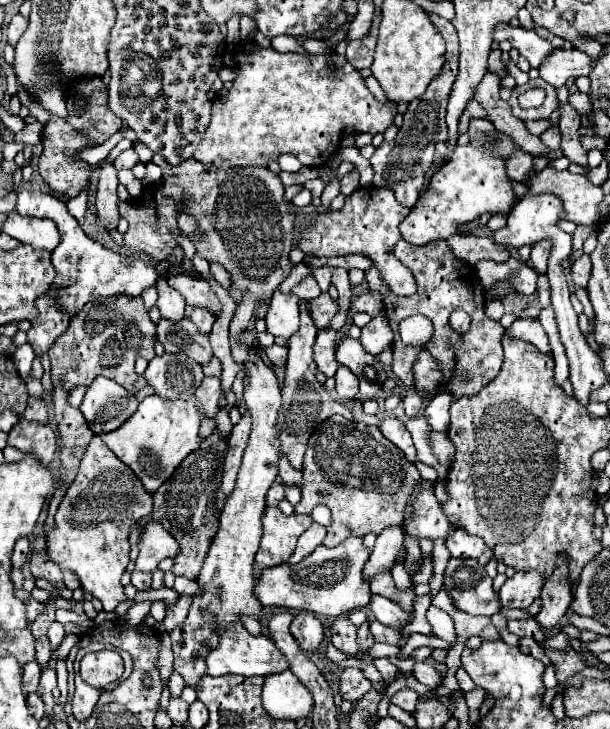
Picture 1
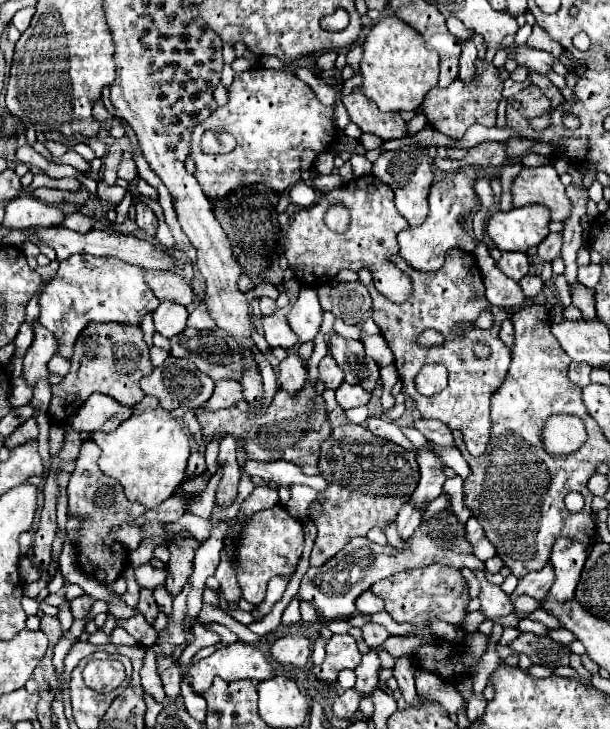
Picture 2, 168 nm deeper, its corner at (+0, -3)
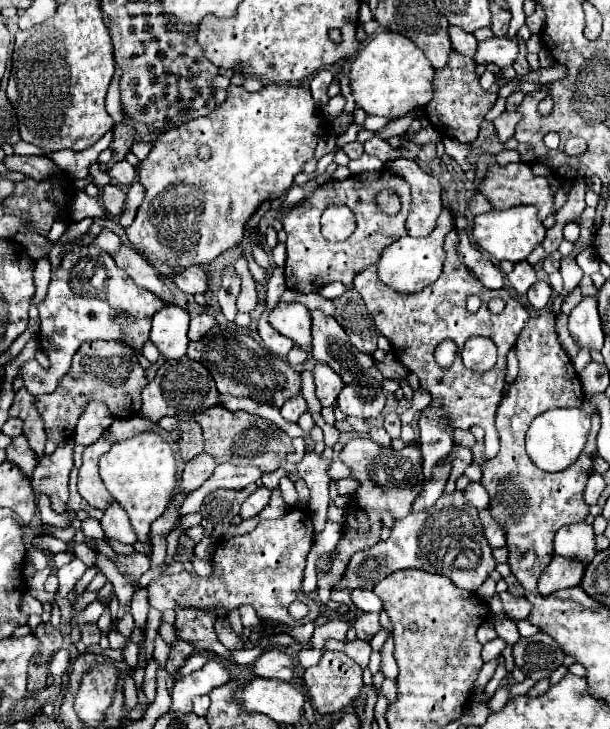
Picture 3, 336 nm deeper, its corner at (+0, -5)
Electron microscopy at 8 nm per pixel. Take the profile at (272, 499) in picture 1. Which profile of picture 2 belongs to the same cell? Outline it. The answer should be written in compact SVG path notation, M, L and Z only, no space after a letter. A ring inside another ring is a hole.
M259 486L251 492L251 496L241 504L241 512L245 514L245 518L253 516L255 512L259 510L265 510L265 508L273 508L279 504L279 496L277 496L277 490L271 490L267 486Z

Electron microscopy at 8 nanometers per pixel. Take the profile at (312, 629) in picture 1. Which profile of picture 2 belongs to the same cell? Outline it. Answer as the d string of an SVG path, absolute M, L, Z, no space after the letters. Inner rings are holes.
M285 636L271 646L271 660L285 668L303 668L311 656L311 642L305 636Z

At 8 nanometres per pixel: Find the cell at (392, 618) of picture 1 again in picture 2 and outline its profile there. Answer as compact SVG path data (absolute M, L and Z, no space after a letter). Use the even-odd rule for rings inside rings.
M365 590L359 598L357 598L357 612L361 614L375 614L375 612L381 612L383 610L383 600L377 598L371 590Z

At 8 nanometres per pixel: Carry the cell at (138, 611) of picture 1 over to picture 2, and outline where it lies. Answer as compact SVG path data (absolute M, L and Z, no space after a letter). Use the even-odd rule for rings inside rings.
M115 628L115 630L113 630L113 634L111 634L111 644L115 644L115 646L121 646L121 644L125 644L125 646L137 646L135 638L133 638L131 634L127 634L123 628Z

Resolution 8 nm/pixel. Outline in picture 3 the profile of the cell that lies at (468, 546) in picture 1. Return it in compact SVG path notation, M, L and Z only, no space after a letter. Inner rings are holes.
M481 510L479 512L481 524L483 524L483 534L489 542L491 548L501 548L505 546L505 534L501 532L501 528L497 528L497 524L493 524L493 518L489 516L489 510Z

